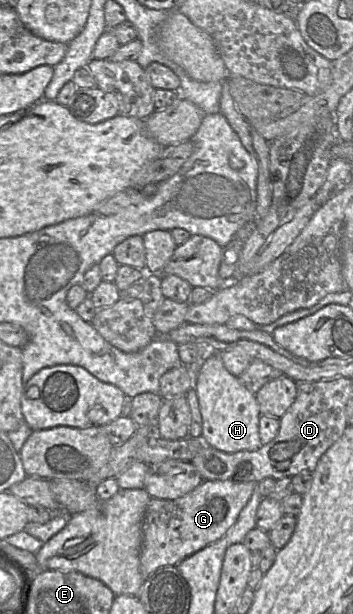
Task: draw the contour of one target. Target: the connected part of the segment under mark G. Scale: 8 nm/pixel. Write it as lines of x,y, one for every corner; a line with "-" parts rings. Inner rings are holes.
228,480
203,481
177,499
152,498
142,524
140,572
147,578
163,566
177,566
182,560
220,539
236,522
250,499
257,482

